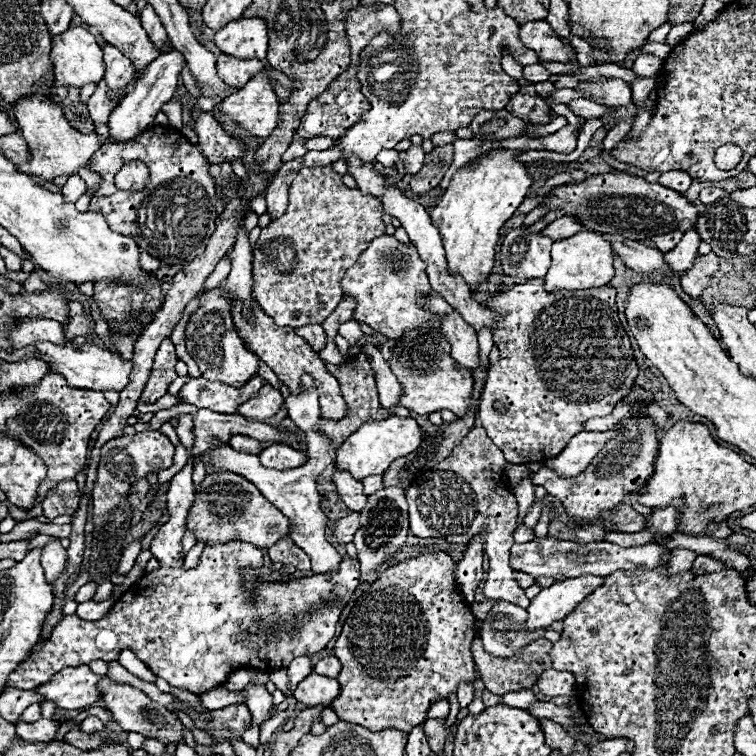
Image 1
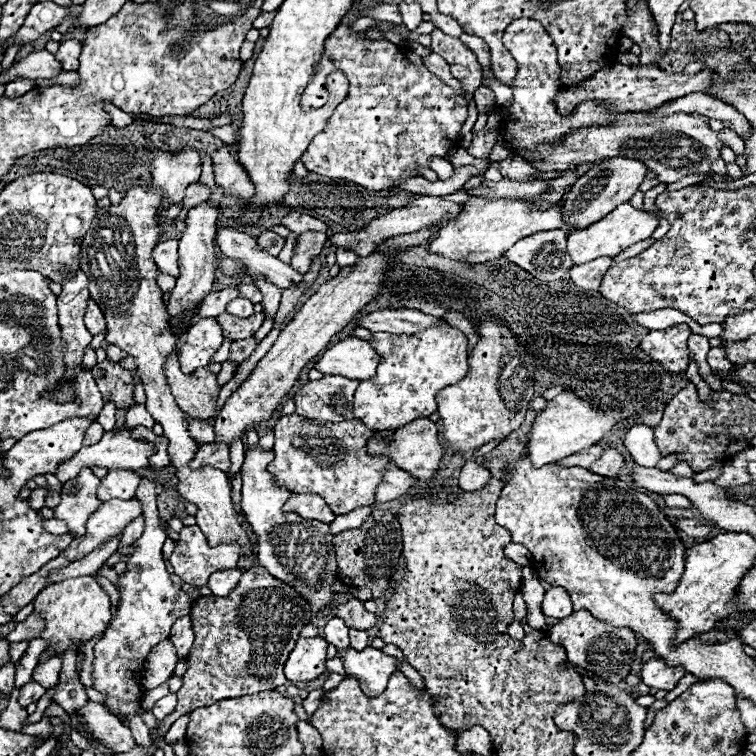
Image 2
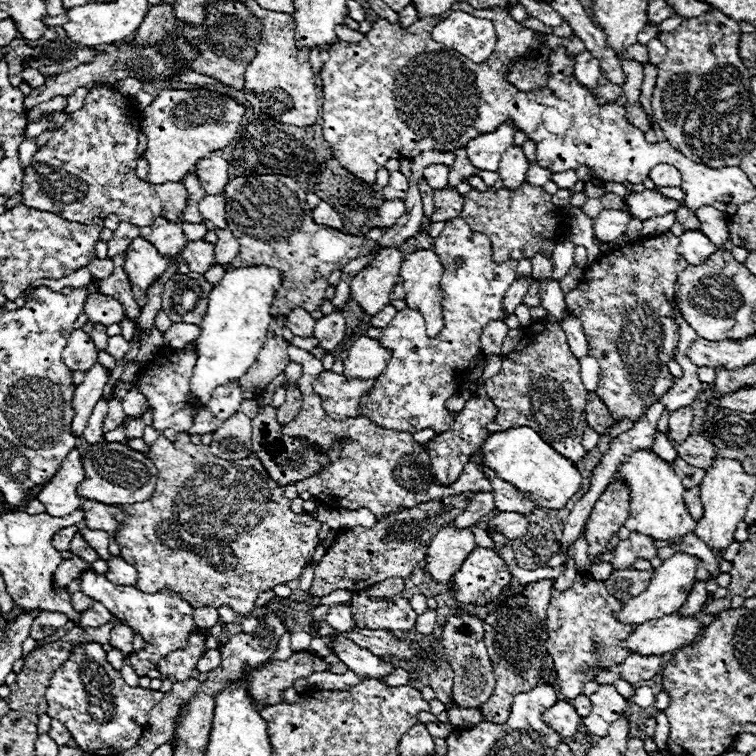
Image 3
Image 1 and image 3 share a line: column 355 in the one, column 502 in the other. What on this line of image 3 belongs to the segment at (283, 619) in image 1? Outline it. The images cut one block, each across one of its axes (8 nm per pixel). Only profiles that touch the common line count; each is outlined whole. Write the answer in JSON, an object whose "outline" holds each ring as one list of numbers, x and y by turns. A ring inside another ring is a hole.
{"outline":[[474,548,452,580,454,600,460,610,486,606,510,586,510,572,504,560,490,548]]}

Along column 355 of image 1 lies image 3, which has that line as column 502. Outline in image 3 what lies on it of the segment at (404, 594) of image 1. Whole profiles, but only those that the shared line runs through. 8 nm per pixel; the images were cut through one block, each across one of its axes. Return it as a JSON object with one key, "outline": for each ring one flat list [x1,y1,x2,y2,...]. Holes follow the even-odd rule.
{"outline":[[552,580,532,582,526,586,522,596,510,596,500,608,496,608,486,616,484,642,496,676,494,694,486,704,480,706,486,722,504,724,504,720,508,720,514,696,532,690,536,684,542,682,540,678,546,672,546,668,552,668,552,658,546,652,548,634,544,628,550,596,552,596]]}

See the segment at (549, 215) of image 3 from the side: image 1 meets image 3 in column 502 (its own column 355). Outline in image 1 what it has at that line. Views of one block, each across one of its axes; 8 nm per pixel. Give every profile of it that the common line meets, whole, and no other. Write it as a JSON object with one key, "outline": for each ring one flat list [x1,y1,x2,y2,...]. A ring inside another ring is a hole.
{"outline":[[332,166,302,168,290,186,288,210,262,230,254,246,254,300,278,326,320,324,342,300,340,280,346,270,370,240,384,236,382,212,378,198,344,186]]}

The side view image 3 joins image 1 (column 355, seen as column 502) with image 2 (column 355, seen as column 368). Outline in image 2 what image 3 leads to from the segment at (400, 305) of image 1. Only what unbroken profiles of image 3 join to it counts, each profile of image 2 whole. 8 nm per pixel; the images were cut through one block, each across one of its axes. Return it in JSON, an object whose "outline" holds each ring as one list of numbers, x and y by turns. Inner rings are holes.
{"outline":[[432,326,416,334,388,334,388,332,372,332,368,338,376,354,380,354,380,364,376,368,376,376,362,380,354,394,354,418,358,418,362,424,366,424,370,430,394,430,402,428,404,424,416,420,416,418,428,418,436,412,436,392,440,388,446,388,458,380,464,378,468,372,468,338,464,332,452,328,452,326]]}

